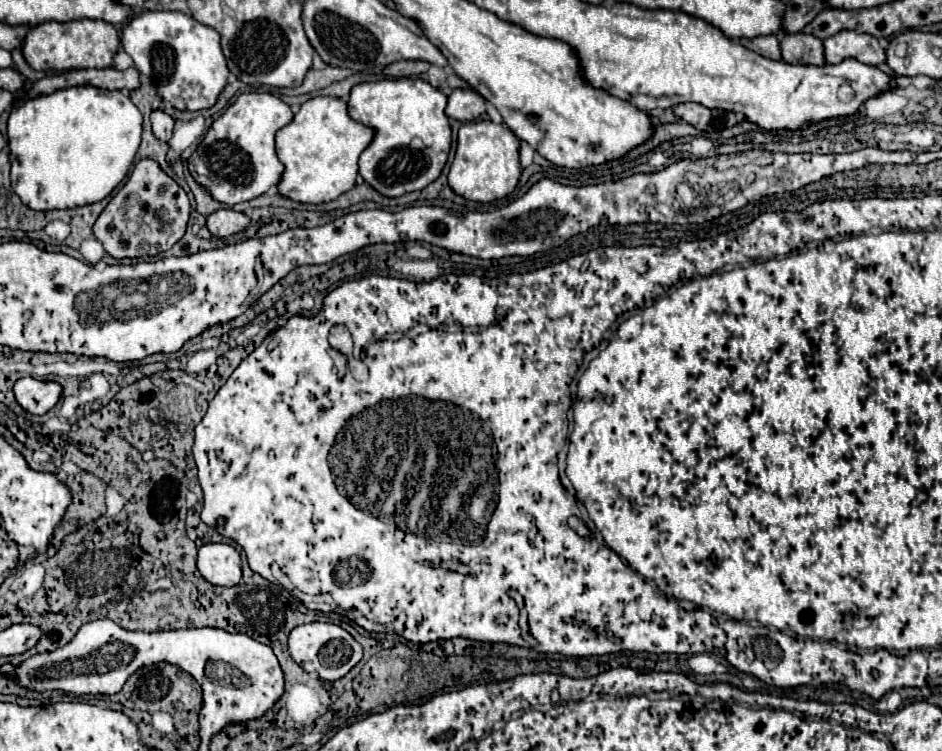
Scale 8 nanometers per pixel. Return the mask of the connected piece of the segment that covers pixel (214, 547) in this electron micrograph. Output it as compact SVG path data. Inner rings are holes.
M204 544L198 550L198 570L214 586L236 586L242 578L240 554L230 544Z

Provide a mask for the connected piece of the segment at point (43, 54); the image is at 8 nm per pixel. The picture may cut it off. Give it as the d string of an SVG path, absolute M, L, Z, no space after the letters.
M102 20L78 22L44 22L28 30L22 54L34 70L82 70L82 68L110 68L112 56L118 50L118 32L112 24Z

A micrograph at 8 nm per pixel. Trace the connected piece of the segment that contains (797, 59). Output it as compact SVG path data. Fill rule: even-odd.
M804 32L784 34L780 38L780 50L782 60L788 64L826 64L822 58L822 40Z

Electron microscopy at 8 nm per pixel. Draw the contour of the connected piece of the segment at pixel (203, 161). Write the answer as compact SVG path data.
M268 92L242 94L210 126L206 138L190 156L190 172L218 202L238 204L262 196L282 180L284 164L276 156L276 132L288 126L292 118L292 108Z

